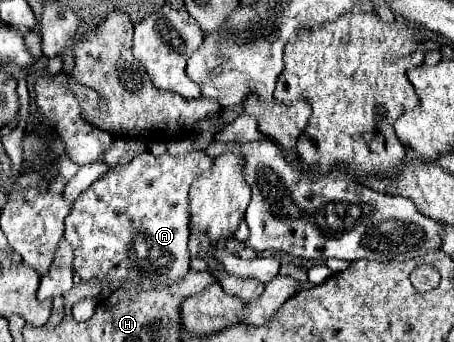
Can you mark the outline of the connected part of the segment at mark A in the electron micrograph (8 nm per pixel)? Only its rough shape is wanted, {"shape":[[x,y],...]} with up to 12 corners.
{"shape":[[205,151],[139,153],[65,219],[83,281],[189,271]]}

